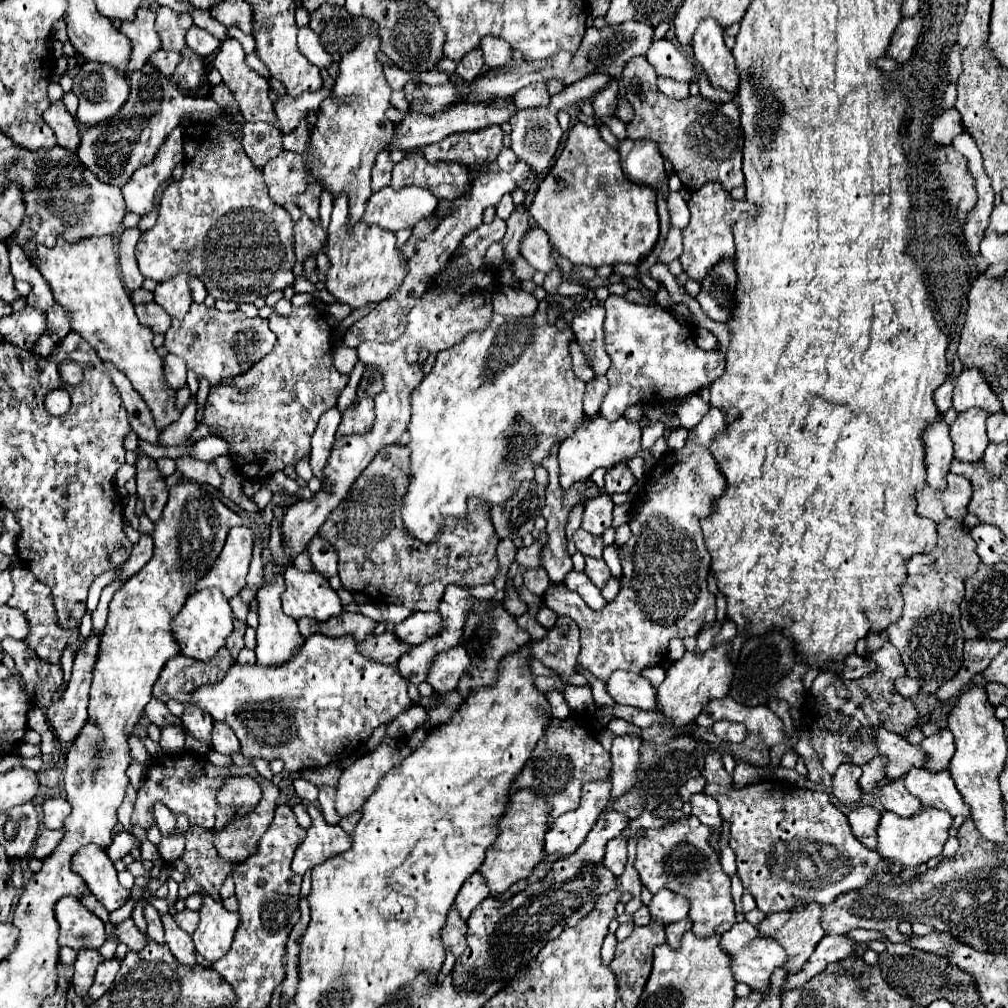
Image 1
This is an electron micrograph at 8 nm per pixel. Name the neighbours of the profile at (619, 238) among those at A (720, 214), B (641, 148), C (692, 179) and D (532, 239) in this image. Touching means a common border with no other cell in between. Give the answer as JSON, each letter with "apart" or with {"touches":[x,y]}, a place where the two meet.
{"A":"apart","B":{"touches":[628,178]},"C":"apart","D":{"touches":[544,232]}}

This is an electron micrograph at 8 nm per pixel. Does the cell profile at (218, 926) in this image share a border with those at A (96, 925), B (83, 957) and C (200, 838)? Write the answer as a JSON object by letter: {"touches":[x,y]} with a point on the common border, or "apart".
{"A":"apart","B":"apart","C":{"touches":[210,895]}}

